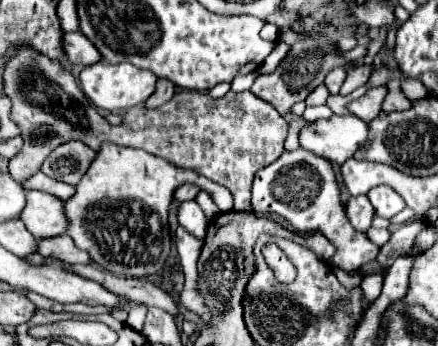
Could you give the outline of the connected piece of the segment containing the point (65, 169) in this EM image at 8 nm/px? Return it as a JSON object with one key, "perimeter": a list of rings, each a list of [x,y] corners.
{"perimeter":[[[80,140],[66,142],[58,146],[42,164],[42,172],[58,182],[78,184],[86,170],[90,168],[92,160],[96,158],[96,150],[86,146]]]}

